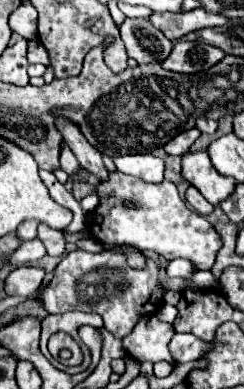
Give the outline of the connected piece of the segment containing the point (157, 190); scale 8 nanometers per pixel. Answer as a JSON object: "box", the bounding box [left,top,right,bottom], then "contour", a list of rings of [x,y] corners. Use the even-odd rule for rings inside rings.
{"box":[86,170,222,270],"contour":[[[114,170],[110,172],[108,180],[98,182],[94,188],[100,204],[86,216],[86,228],[96,242],[134,246],[144,252],[156,252],[166,260],[186,258],[196,264],[198,270],[212,268],[222,246],[220,236],[204,216],[190,210],[182,202],[176,184],[168,180],[160,184],[148,184]]]}

